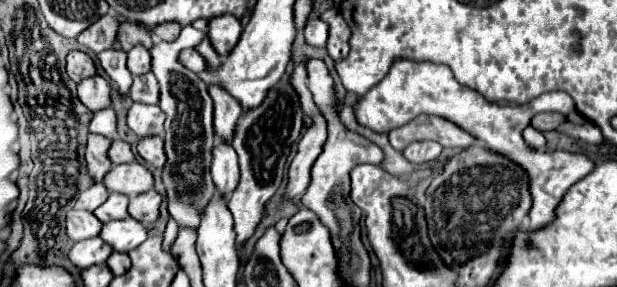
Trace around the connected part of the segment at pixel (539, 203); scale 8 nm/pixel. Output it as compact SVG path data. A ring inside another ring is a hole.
M396 59L390 67L388 75L372 87L360 101L356 103L356 117L358 121L378 133L388 133L390 129L402 127L408 121L412 121L416 115L440 115L464 131L468 131L474 139L484 141L486 149L492 153L498 153L524 169L528 175L528 189L532 193L532 209L528 213L530 217L530 229L544 227L554 217L554 207L560 203L562 195L582 177L586 177L594 169L594 161L588 159L582 153L570 153L570 151L536 151L526 145L522 131L528 125L530 117L540 111L568 111L574 109L574 101L568 93L556 91L542 95L526 105L498 105L486 101L480 93L460 85L452 69L448 65L436 65L436 63L420 63L410 59Z

